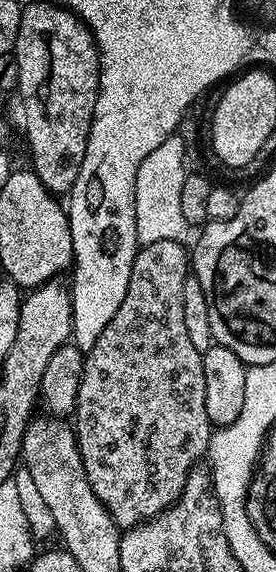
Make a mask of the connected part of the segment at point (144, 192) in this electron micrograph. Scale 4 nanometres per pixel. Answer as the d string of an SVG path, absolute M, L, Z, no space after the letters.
M182 135L165 138L165 142L155 145L153 154L141 162L135 183L135 221L140 245L153 242L186 241L189 225L185 214L181 214L181 186L189 171L187 148Z

